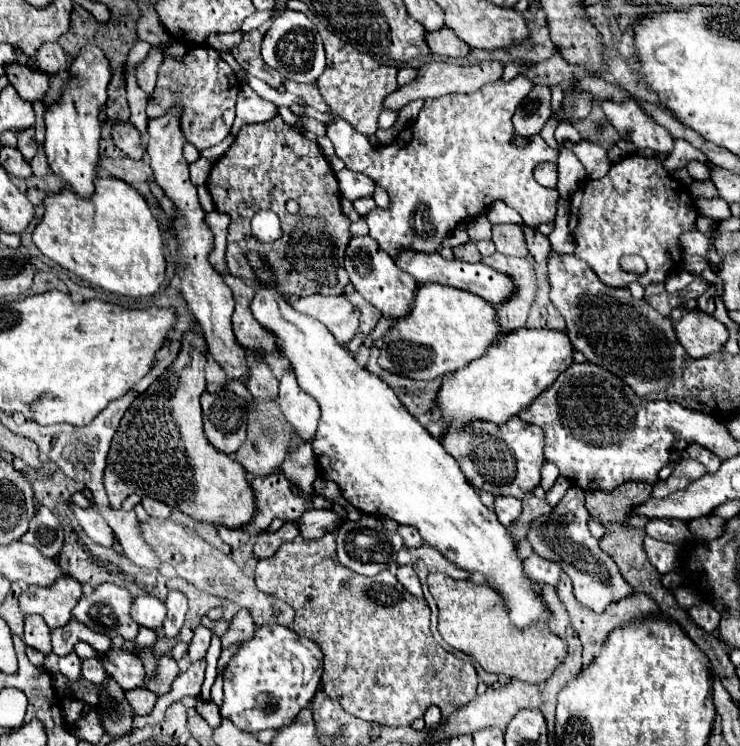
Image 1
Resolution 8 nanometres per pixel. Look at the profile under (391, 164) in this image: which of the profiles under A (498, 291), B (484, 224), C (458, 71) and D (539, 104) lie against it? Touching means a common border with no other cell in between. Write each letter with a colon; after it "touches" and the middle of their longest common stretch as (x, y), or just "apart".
A: touches (415, 249)
B: touches (475, 218)
C: touches (463, 92)
D: touches (515, 110)

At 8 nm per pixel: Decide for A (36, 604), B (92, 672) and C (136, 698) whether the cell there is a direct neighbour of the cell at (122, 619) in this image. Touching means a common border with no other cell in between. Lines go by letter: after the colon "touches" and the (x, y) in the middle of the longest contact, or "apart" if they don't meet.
A: touches (75, 605)
B: apart
C: apart

